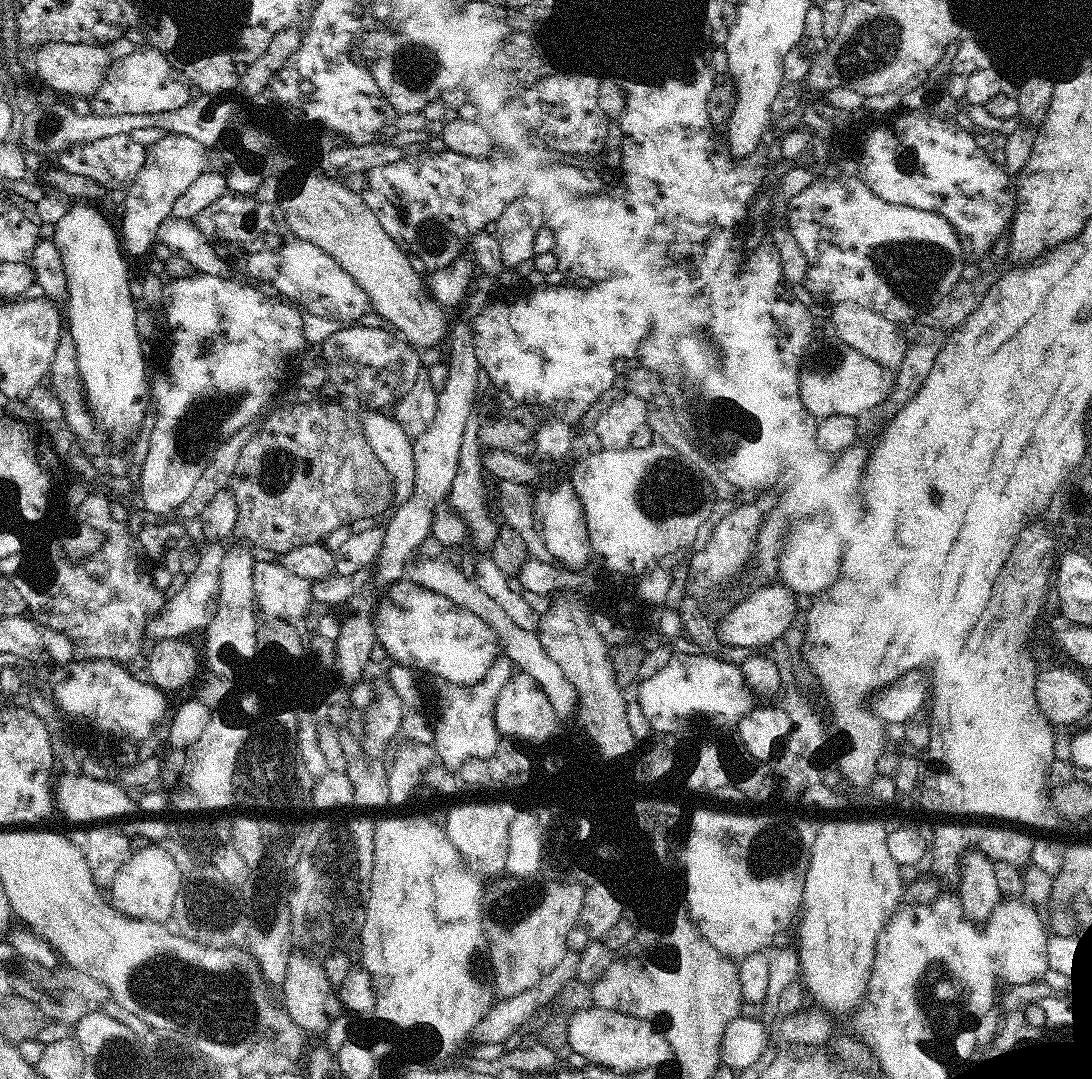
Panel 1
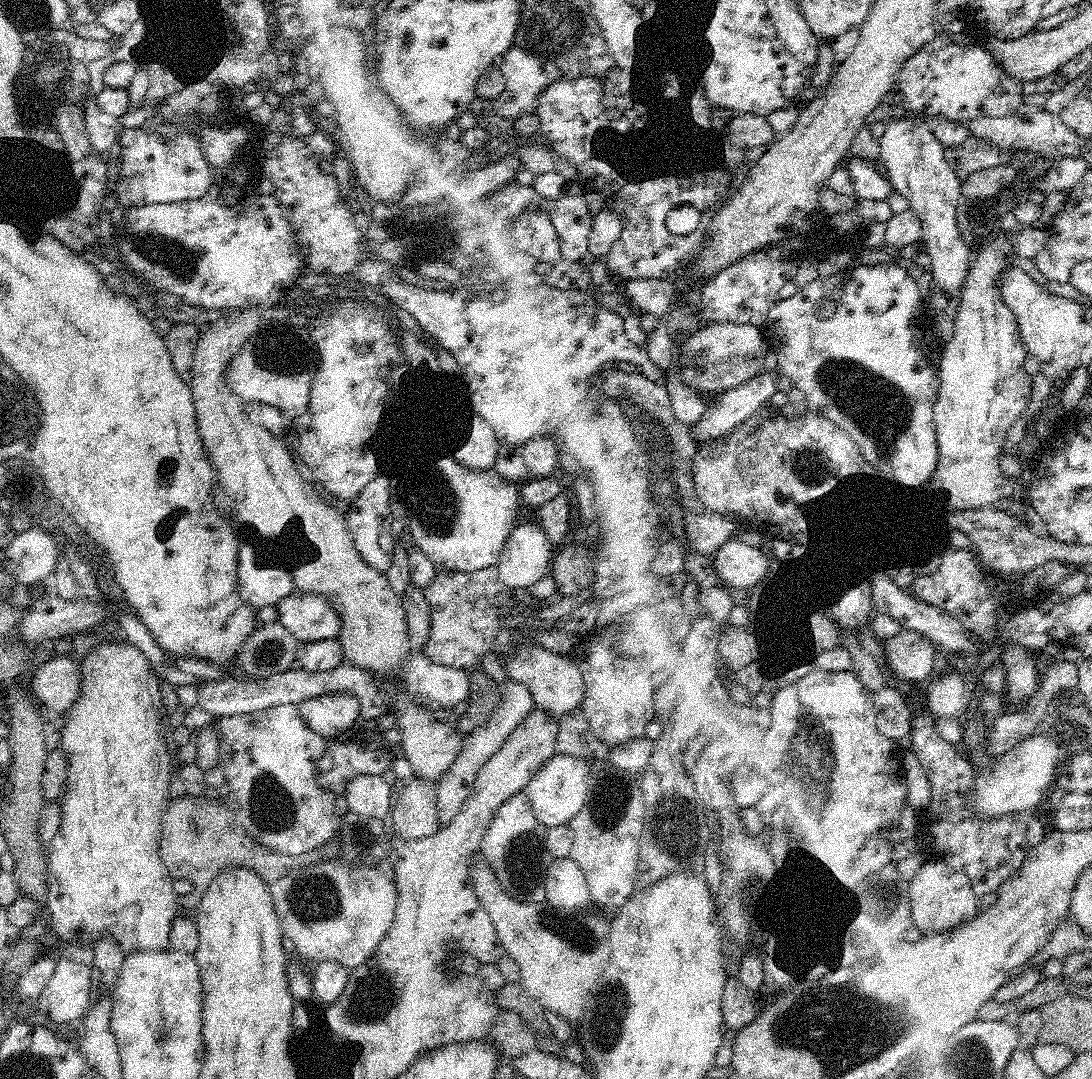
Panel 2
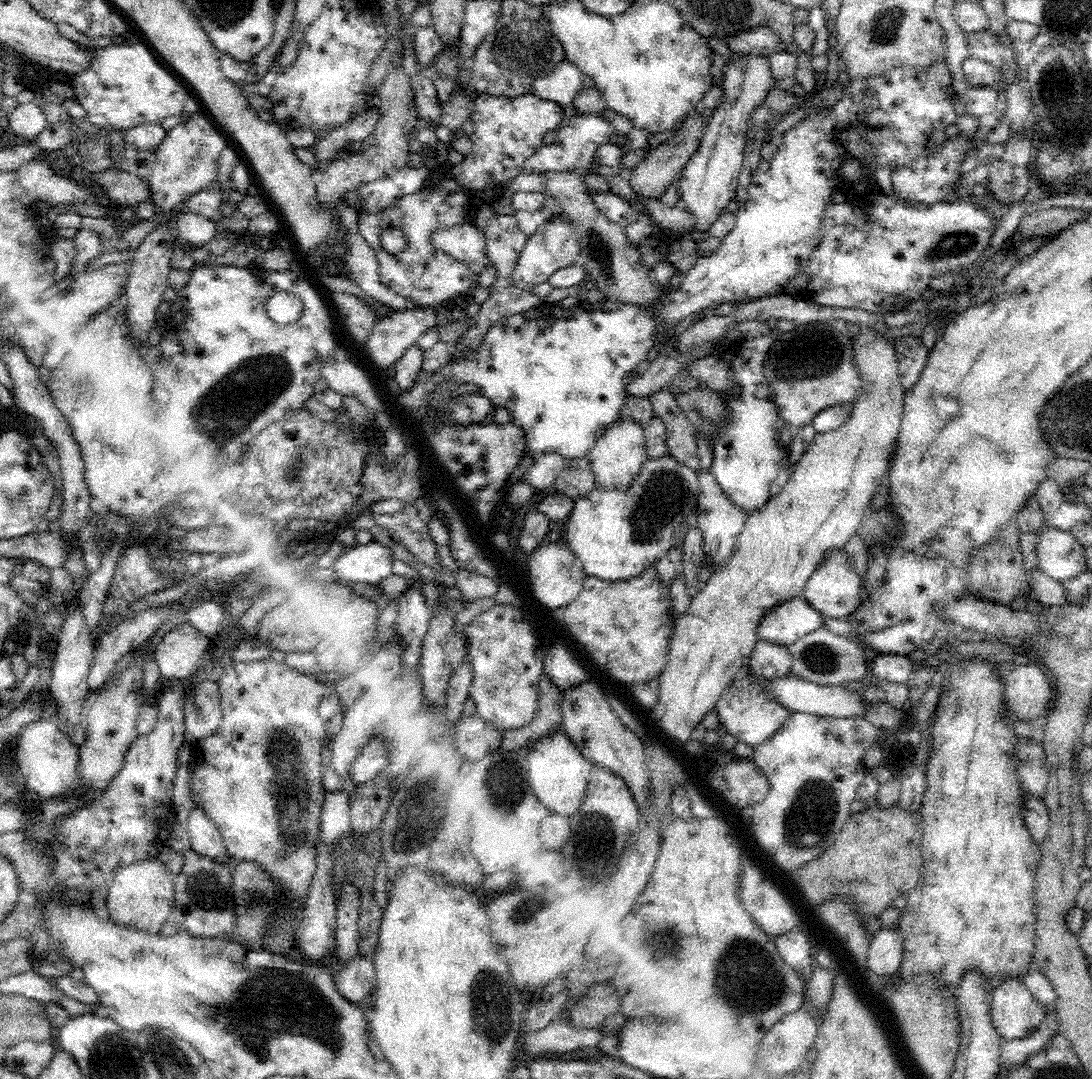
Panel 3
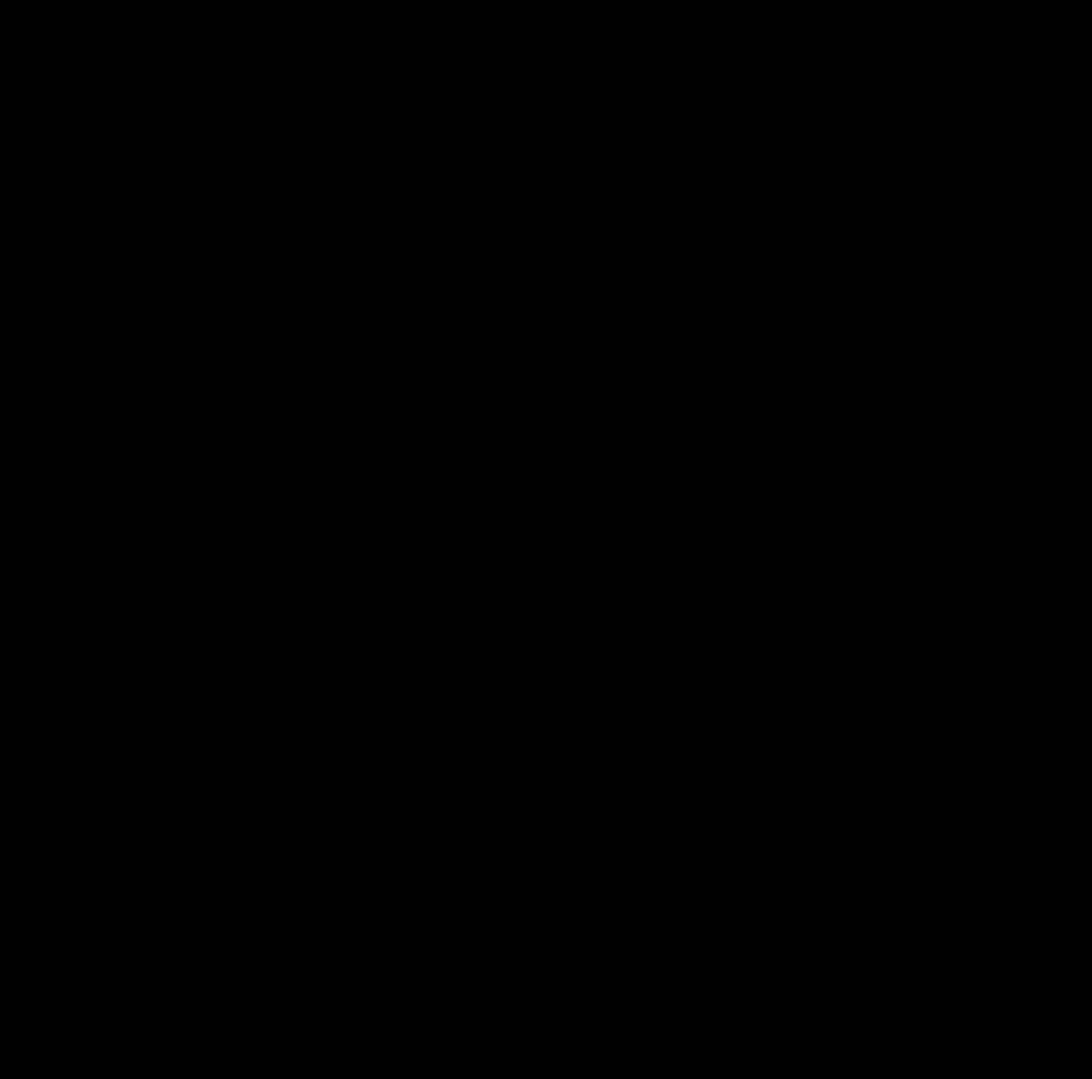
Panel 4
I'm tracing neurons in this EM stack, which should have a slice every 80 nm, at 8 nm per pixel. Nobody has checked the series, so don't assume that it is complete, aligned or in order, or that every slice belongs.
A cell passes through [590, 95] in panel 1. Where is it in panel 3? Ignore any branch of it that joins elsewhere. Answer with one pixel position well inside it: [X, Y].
[562, 83]

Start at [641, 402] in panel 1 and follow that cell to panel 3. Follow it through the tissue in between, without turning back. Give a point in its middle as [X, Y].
[616, 455]

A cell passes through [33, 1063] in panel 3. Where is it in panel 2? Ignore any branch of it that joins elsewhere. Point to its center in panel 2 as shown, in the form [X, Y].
[1051, 1059]

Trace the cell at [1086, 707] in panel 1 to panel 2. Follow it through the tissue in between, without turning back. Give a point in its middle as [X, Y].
[57, 684]

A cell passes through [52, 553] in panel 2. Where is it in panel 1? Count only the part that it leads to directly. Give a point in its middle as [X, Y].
[1081, 591]

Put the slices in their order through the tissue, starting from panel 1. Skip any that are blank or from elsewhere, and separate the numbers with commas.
1, 2, 3

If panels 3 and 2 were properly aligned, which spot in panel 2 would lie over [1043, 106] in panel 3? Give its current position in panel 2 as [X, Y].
[56, 105]

